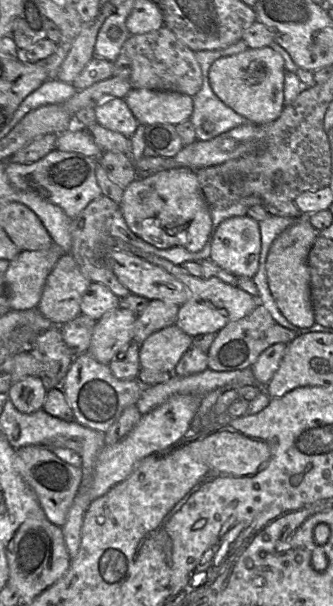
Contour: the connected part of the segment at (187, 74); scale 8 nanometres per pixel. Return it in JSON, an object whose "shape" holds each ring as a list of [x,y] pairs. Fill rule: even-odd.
{"shape":[[[165,26],[149,33],[131,35],[125,41],[122,53],[131,62],[132,72],[129,80],[132,89],[172,91],[191,97],[195,96],[201,89],[202,71],[195,57],[195,52],[184,45]]]}

